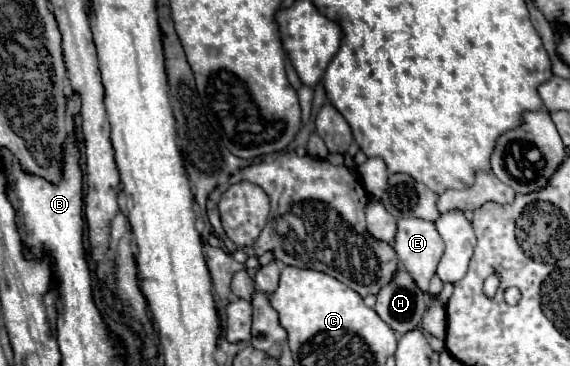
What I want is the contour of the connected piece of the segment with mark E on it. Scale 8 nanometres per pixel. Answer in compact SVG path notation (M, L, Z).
M400 218L392 248L398 254L400 266L412 274L424 292L428 292L430 278L434 276L436 264L444 252L444 242L434 222L422 218Z

